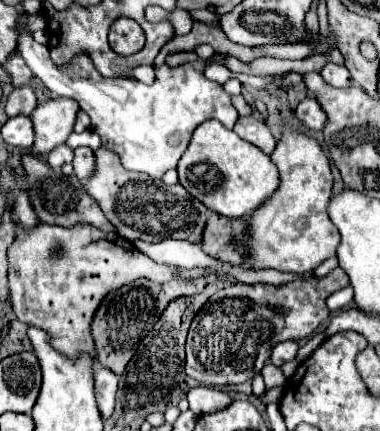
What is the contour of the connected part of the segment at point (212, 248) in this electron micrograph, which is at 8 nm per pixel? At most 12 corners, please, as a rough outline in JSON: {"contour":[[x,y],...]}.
{"contour":[[212,212],[202,232],[202,250],[224,264],[244,260],[230,248],[244,220]]}

